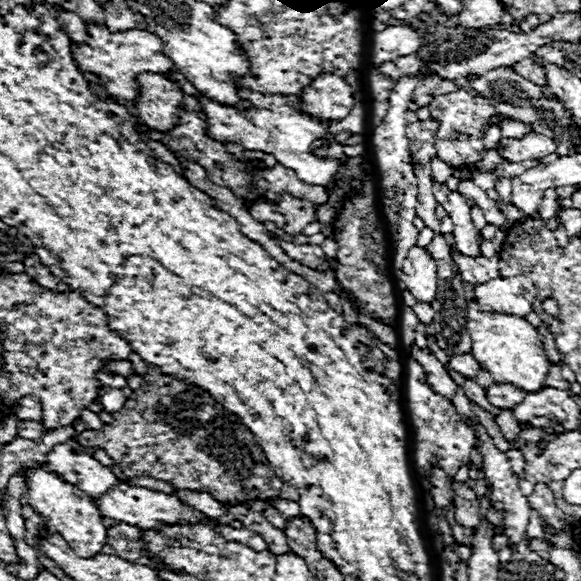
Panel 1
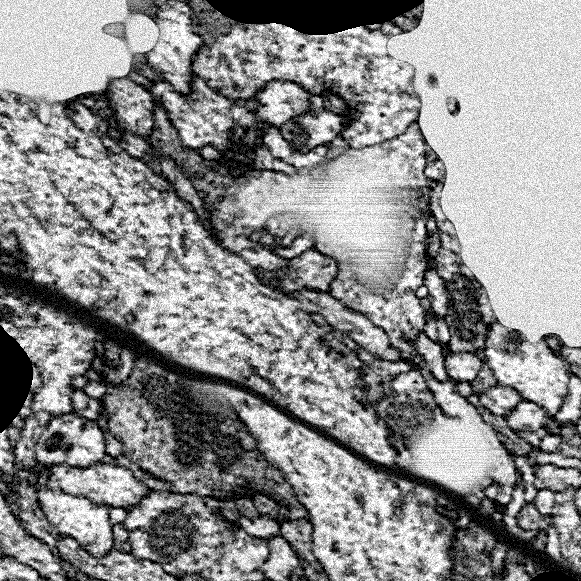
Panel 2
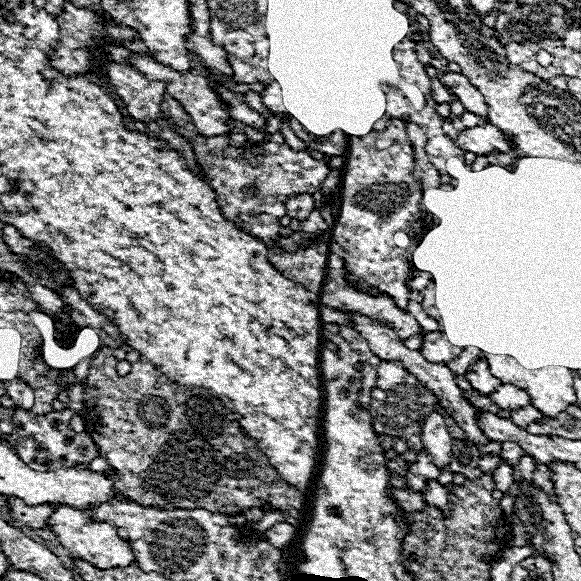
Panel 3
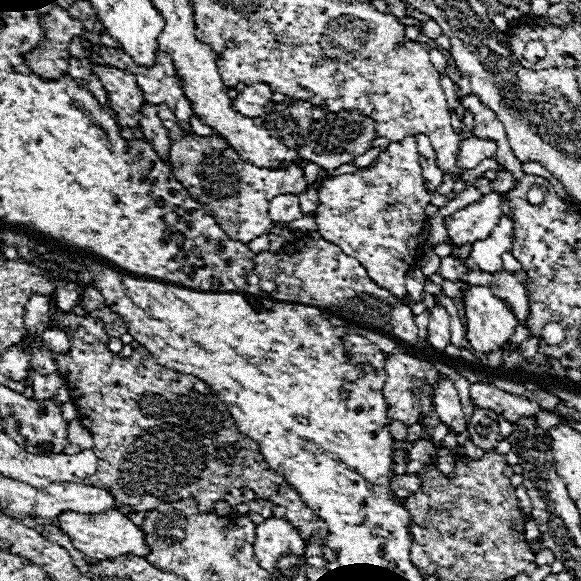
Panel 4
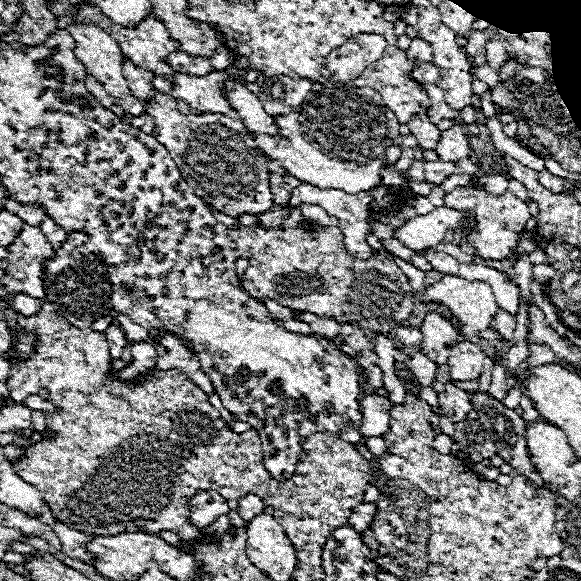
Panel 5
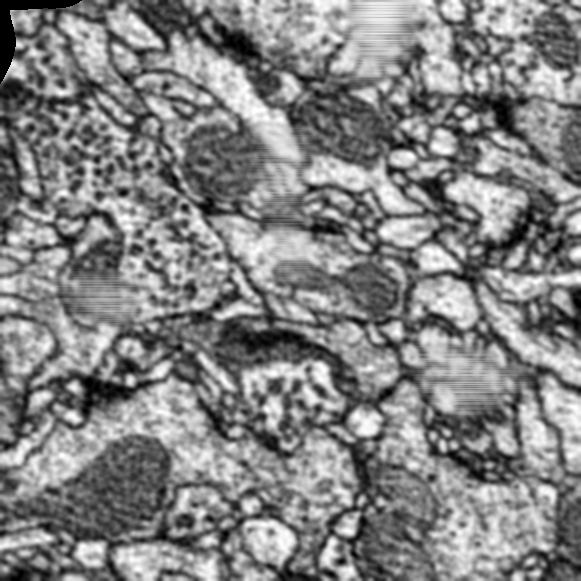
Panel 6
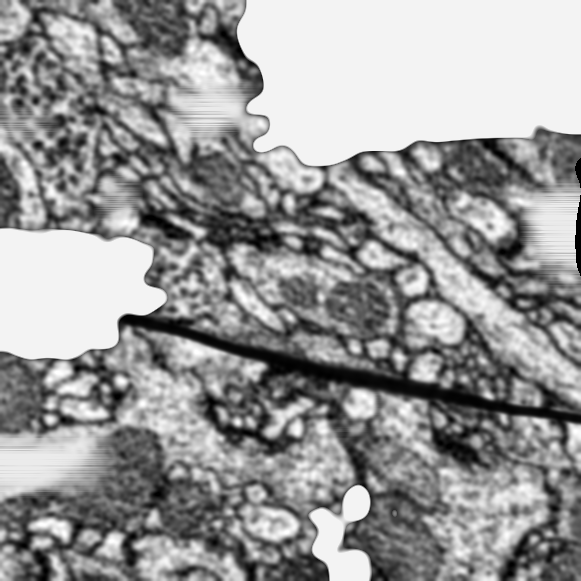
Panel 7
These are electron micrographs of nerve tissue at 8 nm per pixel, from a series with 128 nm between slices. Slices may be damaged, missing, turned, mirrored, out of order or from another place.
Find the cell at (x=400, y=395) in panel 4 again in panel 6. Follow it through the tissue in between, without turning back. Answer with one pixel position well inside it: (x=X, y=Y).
(x=365, y=421)

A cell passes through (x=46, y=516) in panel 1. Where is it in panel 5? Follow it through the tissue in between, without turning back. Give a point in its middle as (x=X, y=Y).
(x=123, y=558)

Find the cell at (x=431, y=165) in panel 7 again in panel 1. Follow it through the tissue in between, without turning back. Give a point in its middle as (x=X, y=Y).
(x=518, y=150)

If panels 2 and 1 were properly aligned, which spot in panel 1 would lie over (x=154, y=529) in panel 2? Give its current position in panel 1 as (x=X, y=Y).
(x=157, y=538)

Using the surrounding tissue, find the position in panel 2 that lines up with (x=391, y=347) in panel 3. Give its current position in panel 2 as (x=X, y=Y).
(x=399, y=358)

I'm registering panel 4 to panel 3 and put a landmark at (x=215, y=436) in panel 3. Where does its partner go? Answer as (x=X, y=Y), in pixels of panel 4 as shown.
(x=207, y=425)

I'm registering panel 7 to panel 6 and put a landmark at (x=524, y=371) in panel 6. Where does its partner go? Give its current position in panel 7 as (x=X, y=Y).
(x=522, y=384)

